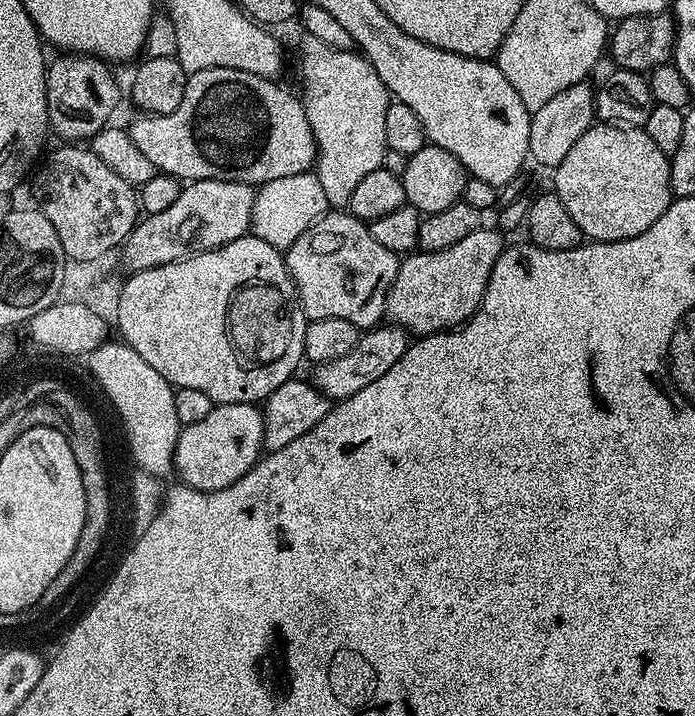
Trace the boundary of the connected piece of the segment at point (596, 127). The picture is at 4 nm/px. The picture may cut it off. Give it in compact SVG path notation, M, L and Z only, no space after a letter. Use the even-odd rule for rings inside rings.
M607 122L593 123L592 127L586 130L586 134L582 134L582 138L578 138L578 142L574 142L570 154L566 154L566 158L562 158L562 162L554 169L554 176L556 176L554 191L557 196L562 198L562 206L566 206L566 210L570 210L570 218L574 218L574 222L578 222L578 226L583 230L585 237L592 242L625 240L642 234L647 228L654 226L654 222L658 222L658 218L674 199L672 195L672 166L669 153L658 150L658 146L650 139L650 134L646 134L643 127L640 126L621 126Z

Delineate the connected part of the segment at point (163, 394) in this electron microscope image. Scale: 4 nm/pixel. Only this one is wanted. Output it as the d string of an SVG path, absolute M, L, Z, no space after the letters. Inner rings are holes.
M105 342L86 356L87 371L91 375L100 376L102 383L108 387L108 392L114 394L114 399L122 409L122 422L130 425L132 445L129 449L135 467L159 478L166 477L174 468L176 443L180 437L181 424L178 414L174 414L174 388L168 383L142 354L123 342Z

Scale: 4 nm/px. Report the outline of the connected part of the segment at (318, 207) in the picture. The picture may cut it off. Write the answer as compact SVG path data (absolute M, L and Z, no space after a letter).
M315 171L290 174L286 178L275 178L256 188L254 210L252 211L251 235L270 242L270 246L287 250L299 236L306 234L311 224L329 211L322 182L318 182Z

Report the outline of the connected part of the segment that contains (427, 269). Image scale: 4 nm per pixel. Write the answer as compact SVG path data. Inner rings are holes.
M481 226L455 246L437 252L417 250L400 260L400 269L388 291L387 319L417 337L459 329L480 308L494 262L504 253L506 241L488 226Z

